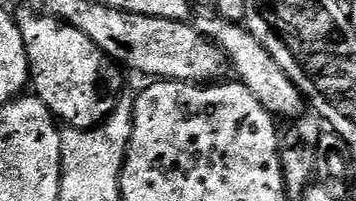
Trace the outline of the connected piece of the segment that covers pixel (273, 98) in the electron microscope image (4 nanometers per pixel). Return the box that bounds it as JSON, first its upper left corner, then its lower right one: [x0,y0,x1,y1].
[196,16,304,120]

